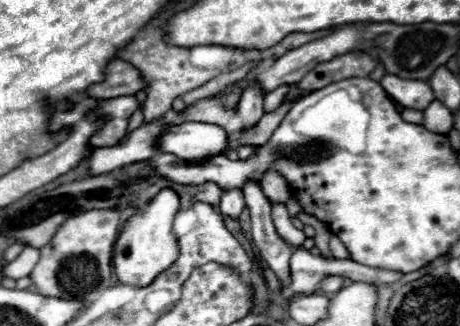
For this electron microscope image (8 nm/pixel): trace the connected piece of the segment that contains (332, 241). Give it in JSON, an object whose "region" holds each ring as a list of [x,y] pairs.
{"region":[[[331,234],[331,238],[329,238],[329,248],[331,248],[331,254],[333,254],[335,258],[347,258],[347,256],[349,256],[345,244],[343,244],[335,234]]]}

